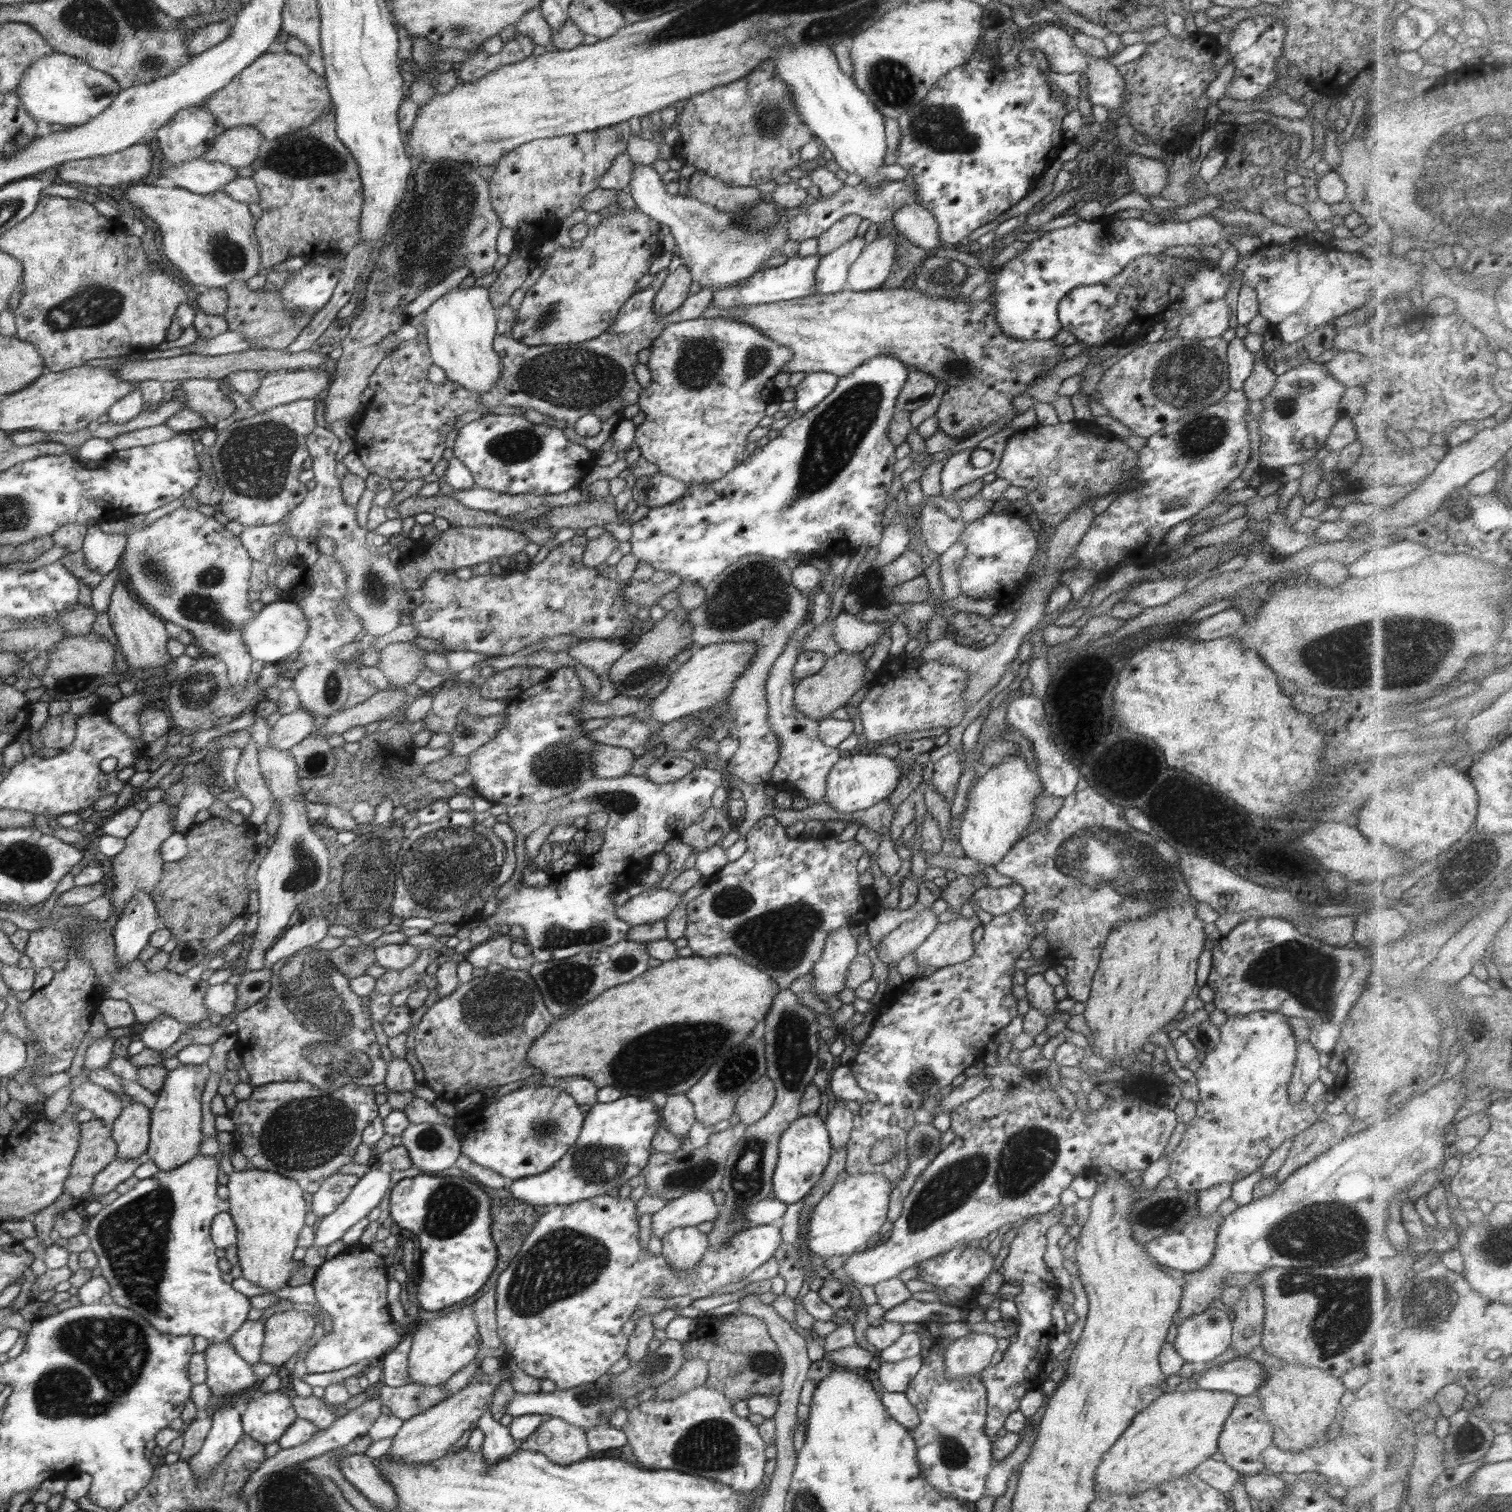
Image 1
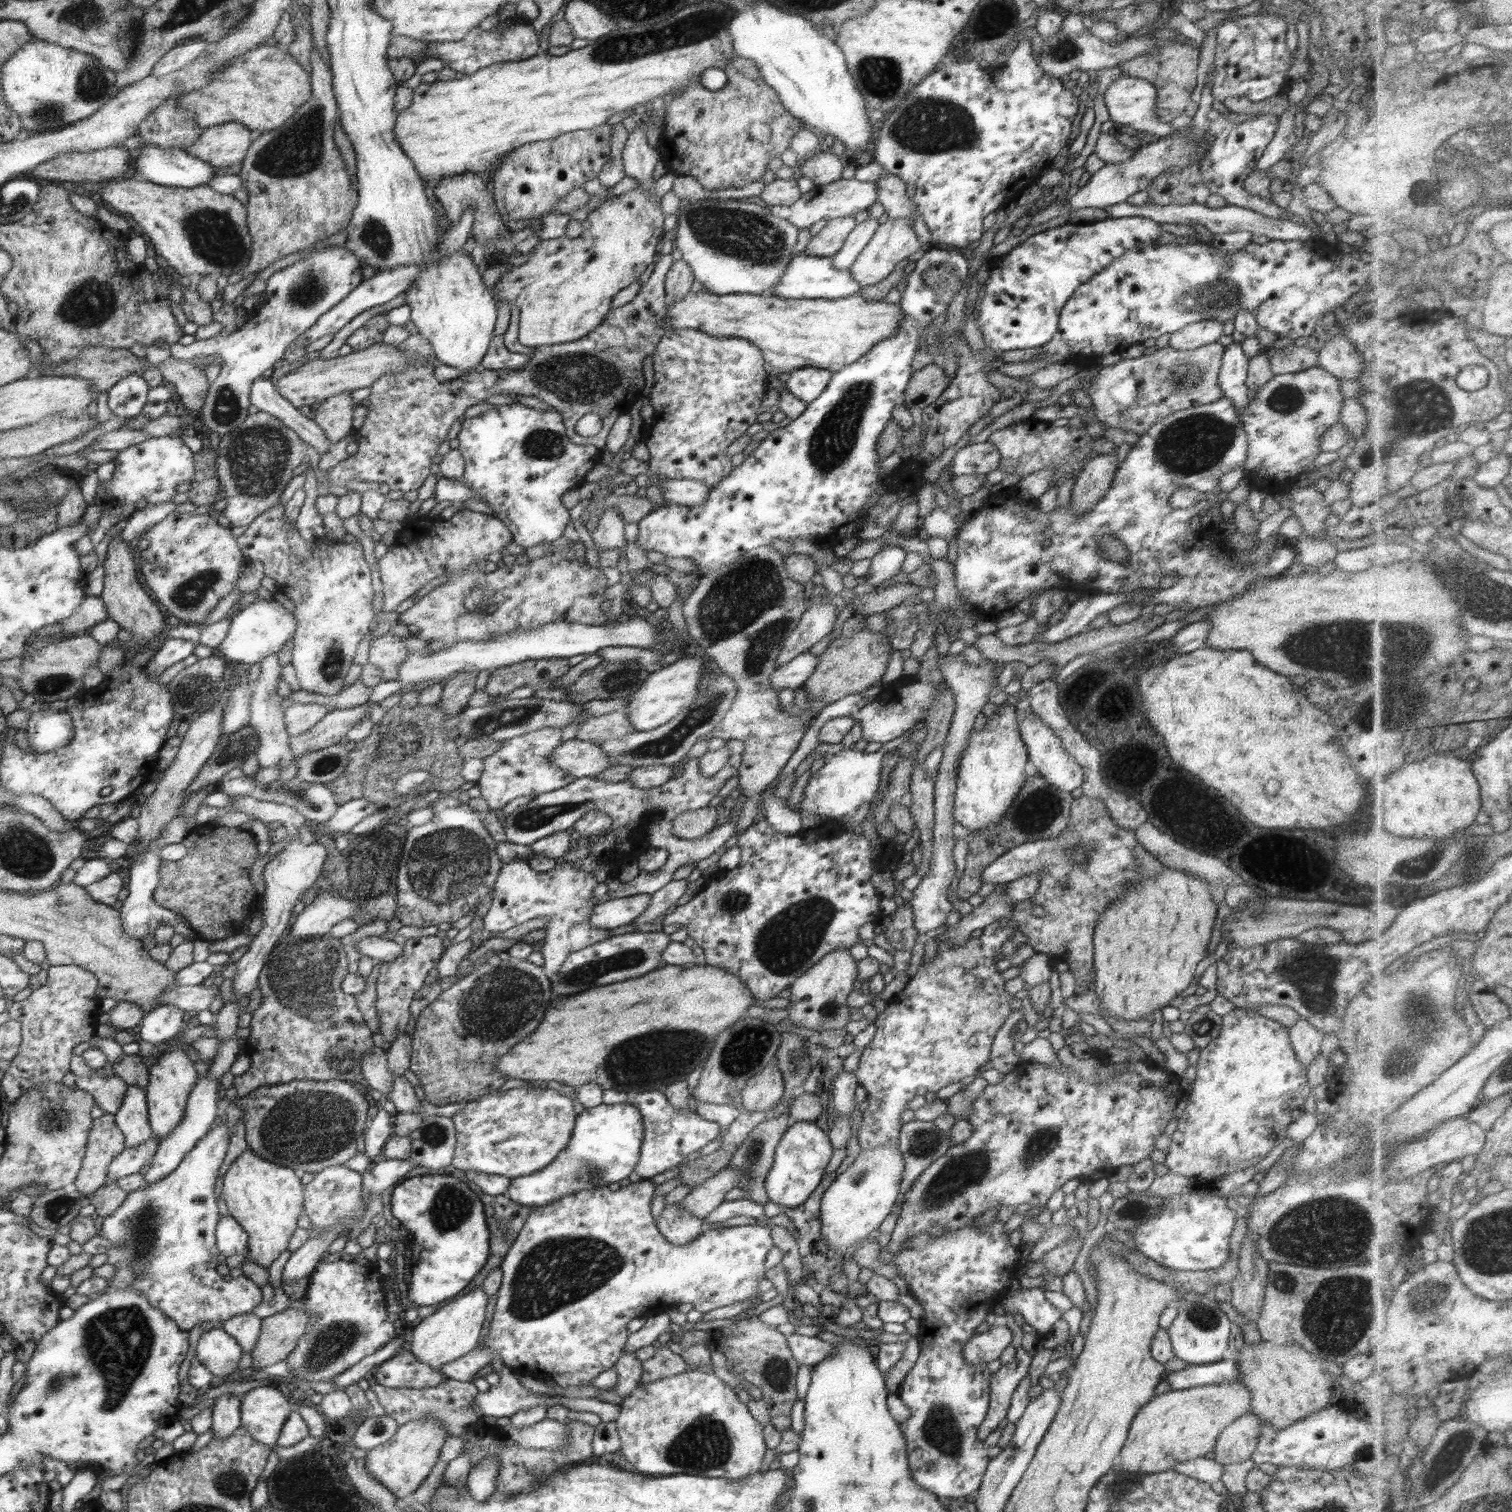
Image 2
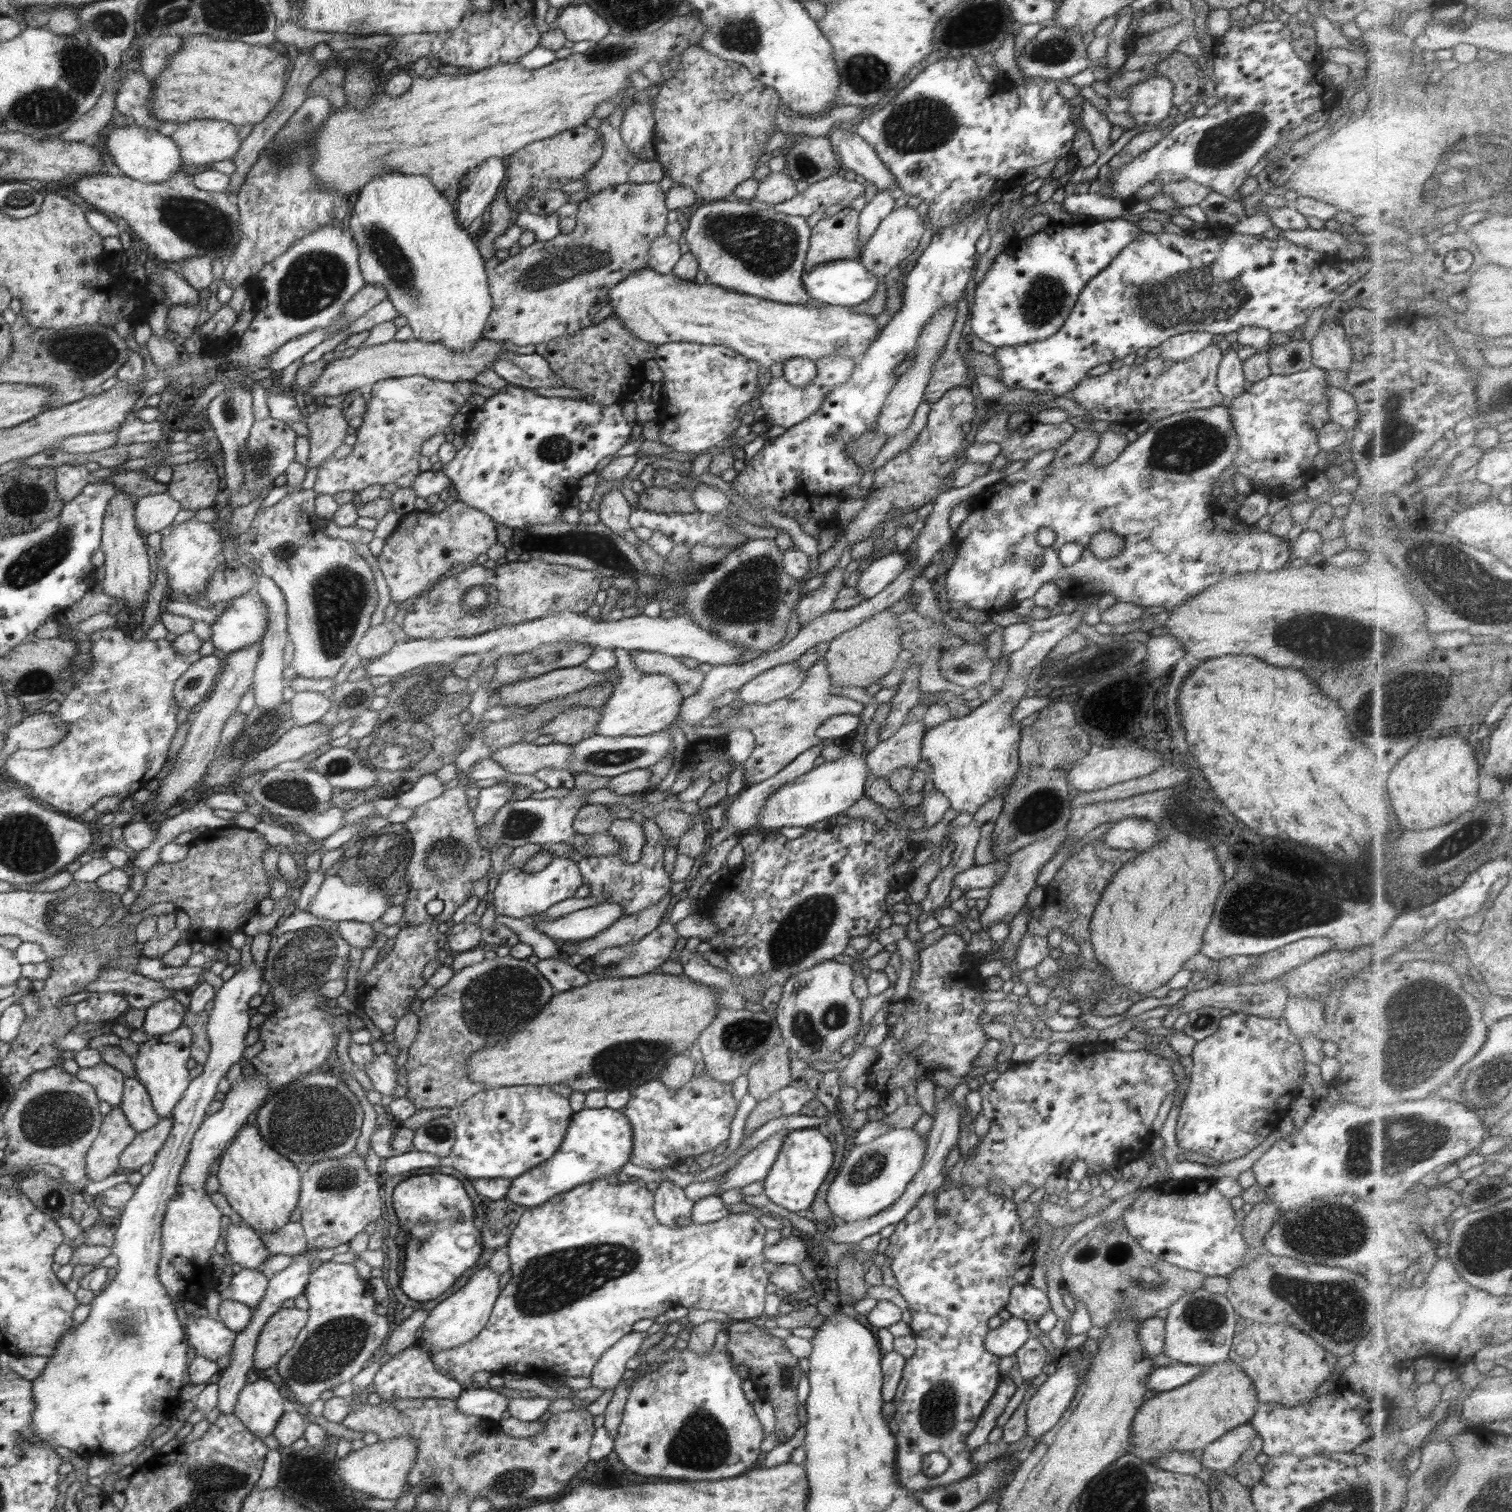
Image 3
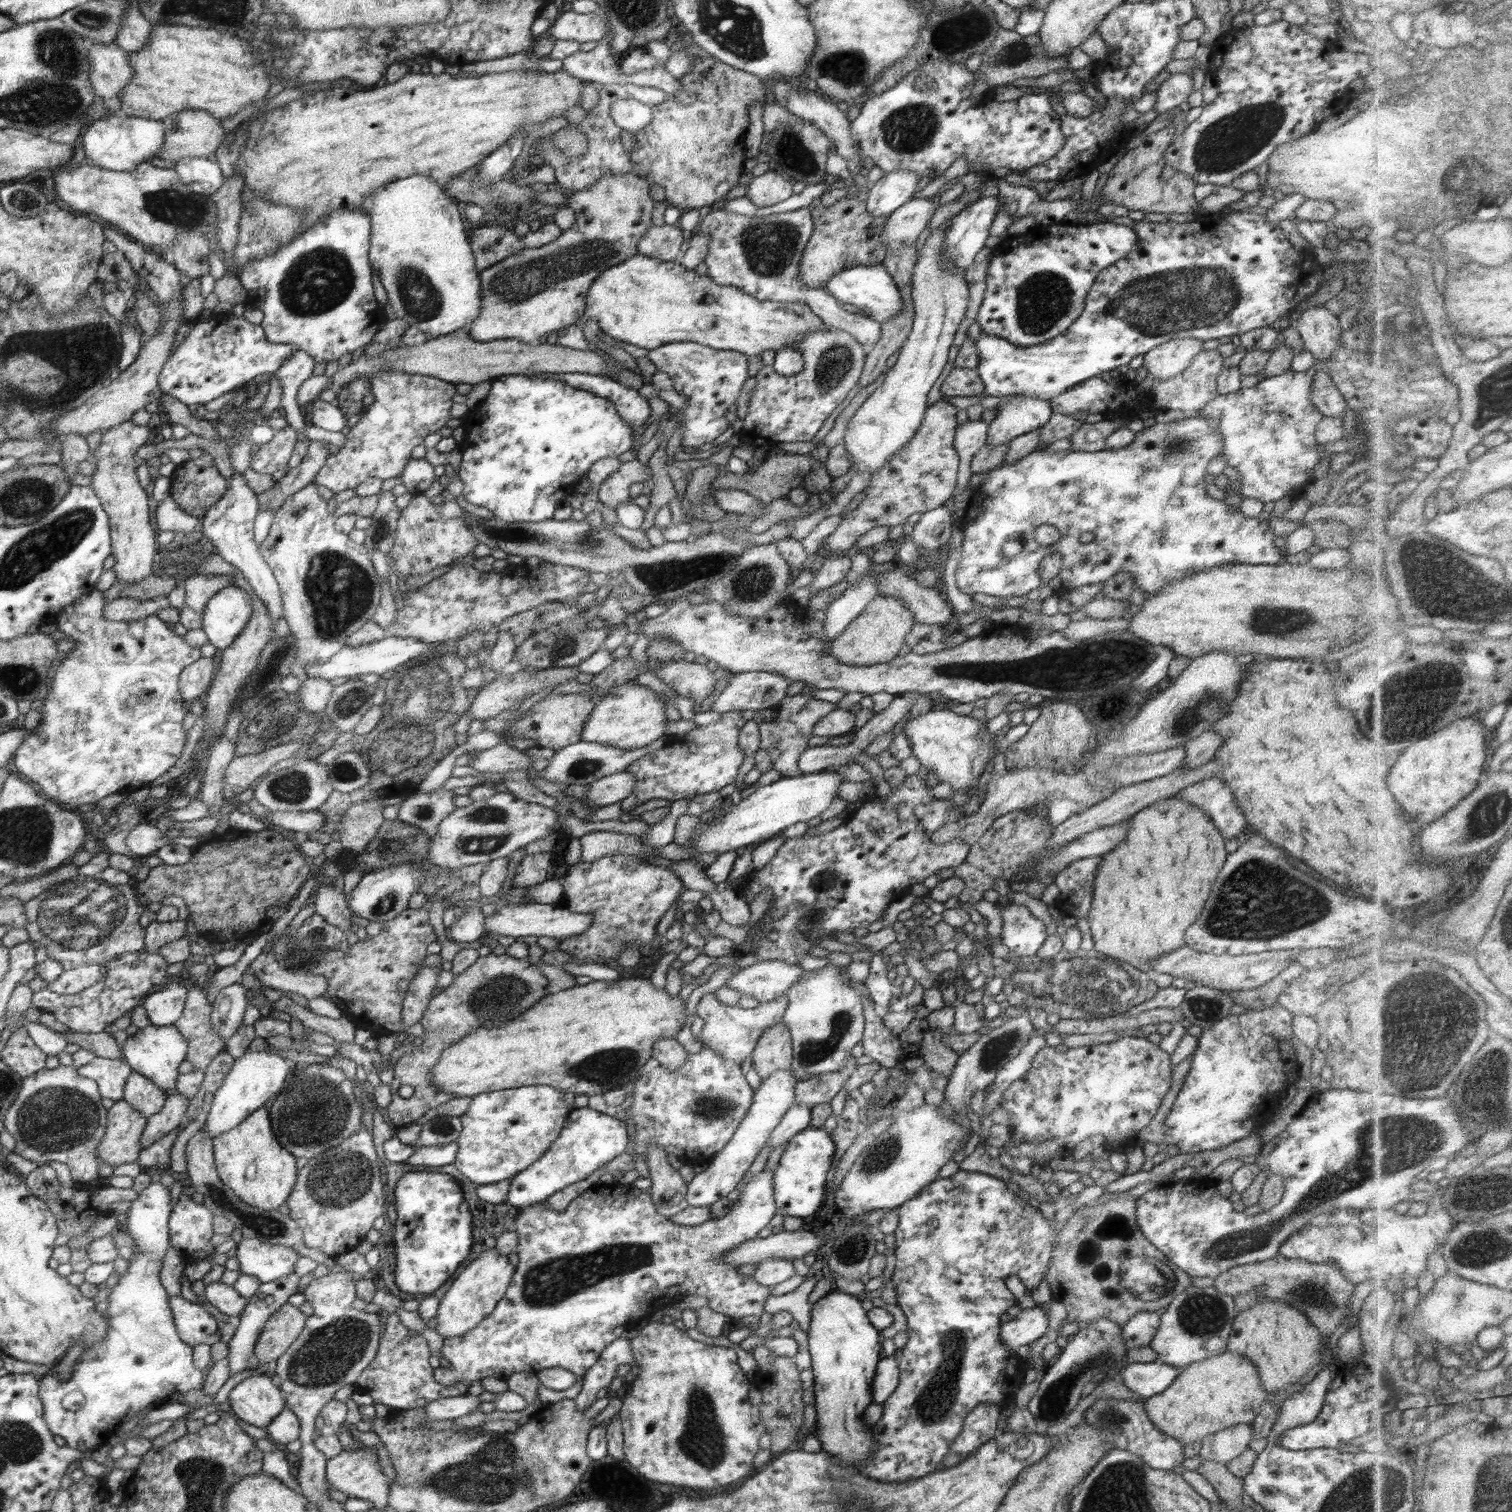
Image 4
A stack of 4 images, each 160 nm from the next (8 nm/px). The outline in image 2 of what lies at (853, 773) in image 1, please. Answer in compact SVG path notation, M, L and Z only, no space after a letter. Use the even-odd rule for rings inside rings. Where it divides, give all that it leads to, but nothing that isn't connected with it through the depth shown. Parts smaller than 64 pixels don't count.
M884 746L876 752L858 751L846 748L832 755L824 766L809 778L800 805L794 809L797 813L806 811L819 821L841 819L853 816L864 804L871 802L880 786L880 770L885 765L885 757L889 747Z

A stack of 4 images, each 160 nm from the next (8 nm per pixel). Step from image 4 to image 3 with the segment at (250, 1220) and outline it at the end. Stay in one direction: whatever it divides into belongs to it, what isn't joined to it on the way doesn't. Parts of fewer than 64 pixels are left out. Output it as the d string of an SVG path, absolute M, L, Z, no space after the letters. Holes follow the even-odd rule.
M288 1222L278 1231L270 1233L260 1231L260 1233L260 1237L264 1239L265 1246L272 1255L286 1254L295 1257L310 1249L305 1232L298 1222Z

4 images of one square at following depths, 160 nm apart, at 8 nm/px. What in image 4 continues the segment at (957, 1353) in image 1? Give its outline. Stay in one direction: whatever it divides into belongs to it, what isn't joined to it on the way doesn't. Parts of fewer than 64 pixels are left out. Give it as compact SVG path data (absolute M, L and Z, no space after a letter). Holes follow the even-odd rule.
M1038 1305L1036 1308L1023 1309L1016 1317L1000 1325L1001 1341L1008 1350L1022 1352L1025 1346L1046 1334L1048 1323L1049 1315Z

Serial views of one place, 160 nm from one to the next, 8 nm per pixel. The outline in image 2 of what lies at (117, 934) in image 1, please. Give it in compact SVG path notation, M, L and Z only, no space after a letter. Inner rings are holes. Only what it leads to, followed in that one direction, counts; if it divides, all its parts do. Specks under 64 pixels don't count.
M181 813L164 829L164 832L158 838L154 838L147 846L147 850L143 854L139 854L131 864L128 870L128 889L126 890L128 894L122 900L122 907L119 909L124 929L130 937L141 940L143 936L155 932L161 924L166 923L173 926L178 934L190 940L197 939L193 928L190 928L190 925L182 916L160 906L153 897L153 892L159 883L159 864L162 862L162 858L159 857L159 850L167 844L185 842L185 836L192 830L194 828L185 823Z

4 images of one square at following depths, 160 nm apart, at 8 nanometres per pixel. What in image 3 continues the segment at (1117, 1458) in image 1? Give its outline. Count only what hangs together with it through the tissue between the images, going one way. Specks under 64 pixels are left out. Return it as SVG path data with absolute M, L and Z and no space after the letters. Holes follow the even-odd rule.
M1233 1360L1210 1365L1192 1382L1156 1393L1139 1406L1132 1422L1134 1438L1129 1453L1154 1466L1155 1460L1166 1453L1204 1449L1235 1427L1249 1423L1259 1403L1254 1383Z

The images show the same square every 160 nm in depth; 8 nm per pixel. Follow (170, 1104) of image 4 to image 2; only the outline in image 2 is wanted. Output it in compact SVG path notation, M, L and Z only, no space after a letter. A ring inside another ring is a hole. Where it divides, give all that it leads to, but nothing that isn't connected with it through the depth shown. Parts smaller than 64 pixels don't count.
M153 1136L144 1145L126 1147L110 1164L107 1176L108 1183L114 1183L121 1178L140 1172L142 1167L153 1159L159 1142L160 1138Z

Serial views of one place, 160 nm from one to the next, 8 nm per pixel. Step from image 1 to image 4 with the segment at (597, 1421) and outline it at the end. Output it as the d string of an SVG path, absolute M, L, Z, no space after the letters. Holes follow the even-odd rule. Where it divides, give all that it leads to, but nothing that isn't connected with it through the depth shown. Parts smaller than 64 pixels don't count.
M466 1394L429 1402L422 1409L425 1410L426 1420L447 1420L451 1423L454 1419L466 1416L479 1409L480 1403L478 1396Z

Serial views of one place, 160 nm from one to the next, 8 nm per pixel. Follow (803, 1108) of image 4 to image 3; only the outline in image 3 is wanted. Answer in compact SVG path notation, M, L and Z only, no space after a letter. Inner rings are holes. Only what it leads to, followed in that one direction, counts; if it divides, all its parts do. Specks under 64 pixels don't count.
M786 1129L778 1131L744 1155L736 1165L725 1172L713 1195L720 1197L722 1193L731 1188L742 1188L752 1184L752 1182L764 1180L770 1172L778 1156L778 1151L782 1148L782 1141L787 1134Z

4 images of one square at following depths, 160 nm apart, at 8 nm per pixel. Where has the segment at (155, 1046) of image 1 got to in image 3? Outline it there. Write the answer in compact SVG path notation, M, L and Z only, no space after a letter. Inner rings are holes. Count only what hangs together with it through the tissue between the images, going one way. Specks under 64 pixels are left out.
M180 997L154 1004L145 1010L144 1032L155 1037L181 1029L186 1010L188 1010L186 1000Z

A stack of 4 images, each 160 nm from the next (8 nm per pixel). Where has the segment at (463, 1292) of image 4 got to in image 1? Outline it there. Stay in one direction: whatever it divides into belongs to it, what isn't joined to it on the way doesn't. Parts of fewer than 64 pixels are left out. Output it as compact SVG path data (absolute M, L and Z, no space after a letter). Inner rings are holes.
M473 1305L440 1316L428 1324L421 1322L410 1335L413 1338L412 1352L409 1353L410 1377L414 1384L422 1386L438 1386L446 1383L453 1374L475 1359L476 1352L482 1346Z

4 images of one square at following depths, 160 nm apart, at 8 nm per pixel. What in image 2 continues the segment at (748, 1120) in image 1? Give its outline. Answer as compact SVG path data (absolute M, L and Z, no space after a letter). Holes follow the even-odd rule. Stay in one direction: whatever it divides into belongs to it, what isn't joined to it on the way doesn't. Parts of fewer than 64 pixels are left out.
M772 1060L758 1075L746 1082L741 1092L742 1106L748 1112L764 1112L775 1108L783 1094L784 1079Z

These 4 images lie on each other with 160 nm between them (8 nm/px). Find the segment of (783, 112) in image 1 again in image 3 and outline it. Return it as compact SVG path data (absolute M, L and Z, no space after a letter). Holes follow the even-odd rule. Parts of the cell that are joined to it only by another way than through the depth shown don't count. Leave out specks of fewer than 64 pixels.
M700 46L688 47L688 49L677 58L675 67L677 67L677 72L674 73L674 76L665 83L661 82L659 87L656 88L653 98L650 100L654 102L653 118L655 124L651 140L655 148L655 156L665 170L665 174L670 176L674 183L691 188L697 194L699 203L722 200L732 193L737 193L739 184L745 180L752 179L752 176L754 176L756 168L760 165L760 157L766 152L766 142L768 142L768 139L772 135L780 131L780 128L778 128L776 122L774 122L774 117L776 117L776 114L781 110L781 98L774 88L762 84L746 66L742 66L742 64L738 64L738 62L722 60L722 58L706 52L706 50L703 50Z

